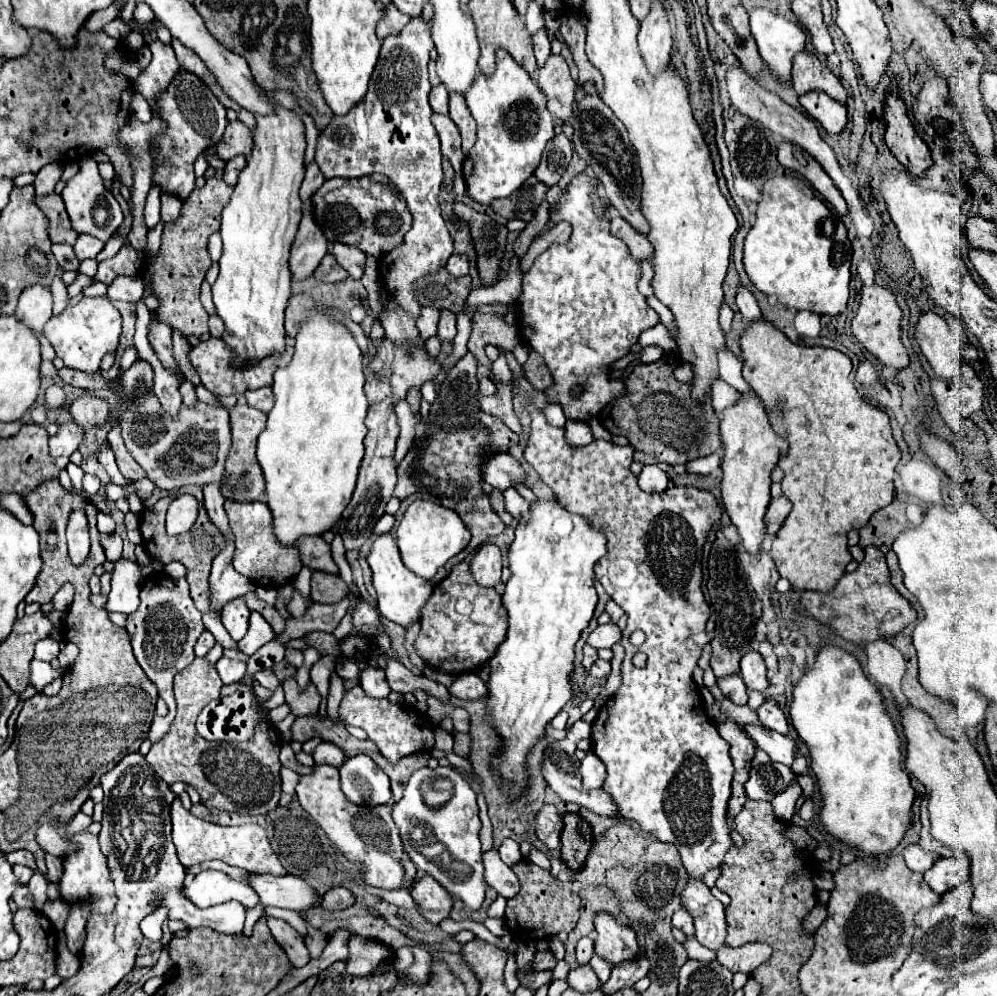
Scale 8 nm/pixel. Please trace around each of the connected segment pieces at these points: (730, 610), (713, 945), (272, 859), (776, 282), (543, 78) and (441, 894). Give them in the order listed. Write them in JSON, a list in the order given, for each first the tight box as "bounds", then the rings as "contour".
[{"bounds":[708,529,762,677],"contour":[[[722,529],[716,531],[716,539],[710,549],[708,557],[708,593],[710,593],[710,605],[716,613],[716,635],[712,639],[712,659],[710,667],[716,677],[738,673],[740,659],[752,649],[754,643],[754,625],[760,619],[762,607],[760,599],[756,599],[756,593],[752,585],[748,583],[746,573],[740,567],[738,553],[734,551],[734,545],[722,535]]]},{"bounds":[682,879,726,953],"contour":[[[690,879],[682,891],[682,905],[694,917],[696,939],[700,945],[718,953],[726,947],[726,919],[724,905],[710,893],[710,889],[698,881]]]},{"bounds":[170,799,288,877],"contour":[[[176,799],[170,805],[170,815],[172,815],[172,837],[174,837],[174,845],[178,851],[178,859],[184,867],[192,867],[192,865],[200,865],[202,861],[208,859],[220,859],[228,865],[234,867],[242,867],[250,873],[270,873],[276,877],[284,877],[288,875],[288,871],[282,867],[278,855],[274,853],[270,841],[266,839],[266,831],[262,825],[256,823],[248,823],[242,827],[224,827],[224,825],[216,825],[210,821],[204,821],[200,817],[194,817],[190,811],[186,811],[180,803],[180,799]]]},{"bounds":[744,177,852,315],"contour":[[[772,177],[764,183],[756,223],[744,241],[744,269],[758,291],[778,297],[778,301],[788,307],[808,309],[818,315],[838,315],[846,309],[850,297],[850,257],[852,245],[846,237],[846,227],[814,195],[806,181],[796,177]]]},{"bounds":[538,55,576,121],"contour":[[[550,55],[546,65],[538,69],[538,85],[548,97],[548,109],[562,121],[568,121],[574,113],[576,83],[570,77],[570,69],[560,55]]]},{"bounds":[412,875,454,923],"contour":[[[422,875],[414,887],[412,887],[412,897],[420,905],[420,915],[428,919],[430,923],[440,923],[450,915],[450,909],[454,905],[452,897],[448,891],[430,875]]]}]

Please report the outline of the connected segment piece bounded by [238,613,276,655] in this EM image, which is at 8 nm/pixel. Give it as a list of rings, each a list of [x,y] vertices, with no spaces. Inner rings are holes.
[[[252,613],[250,615],[250,627],[248,633],[238,641],[238,649],[244,651],[246,655],[256,653],[264,643],[270,643],[272,639],[276,639],[276,633],[272,631],[272,627],[266,623],[266,619],[260,613]]]

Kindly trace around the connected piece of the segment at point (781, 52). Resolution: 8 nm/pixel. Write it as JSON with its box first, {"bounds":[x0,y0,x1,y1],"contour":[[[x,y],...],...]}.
{"bounds":[748,7,806,81],"contour":[[[756,7],[748,15],[750,31],[756,39],[760,55],[764,57],[776,79],[788,81],[792,57],[796,51],[802,51],[806,43],[802,27],[766,7]]]}

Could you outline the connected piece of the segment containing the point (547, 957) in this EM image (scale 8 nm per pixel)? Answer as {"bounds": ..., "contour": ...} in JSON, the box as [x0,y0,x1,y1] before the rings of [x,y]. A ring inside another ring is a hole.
{"bounds":[534,951,556,971],"contour":[[[536,951],[534,965],[536,965],[536,971],[554,969],[554,967],[556,967],[556,957],[552,955],[552,951]]]}

